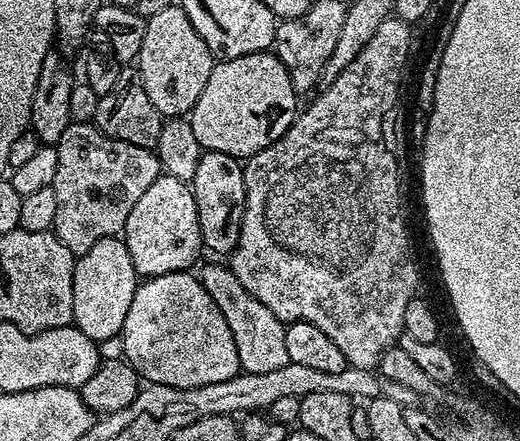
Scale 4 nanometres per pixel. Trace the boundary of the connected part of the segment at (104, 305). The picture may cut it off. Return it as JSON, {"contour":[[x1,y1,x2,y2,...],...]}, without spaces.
{"contour":[[113,237,97,241,90,245,86,253,78,256,74,269,74,313,72,323,86,337,90,337,97,345,104,345,107,339,121,334,126,321,126,312,130,310,130,301,134,301,134,293,138,286,138,276,134,269,134,261,130,261,130,249,126,249,123,238]]}

